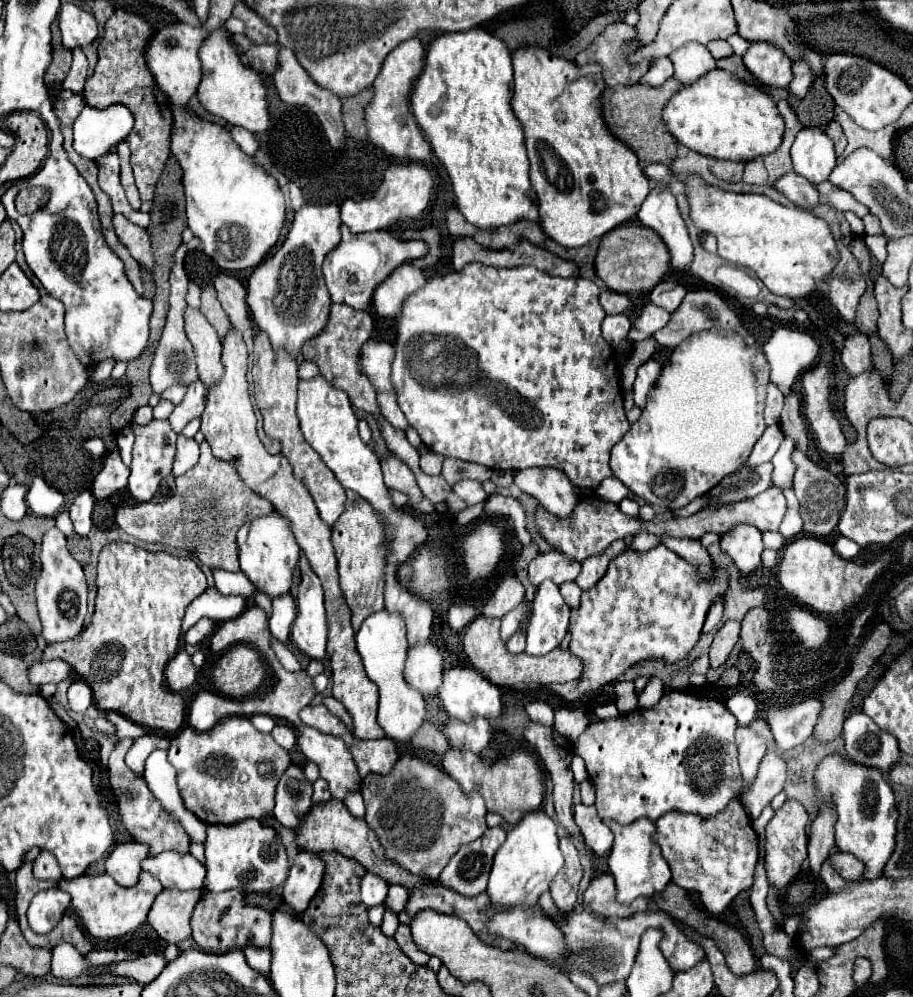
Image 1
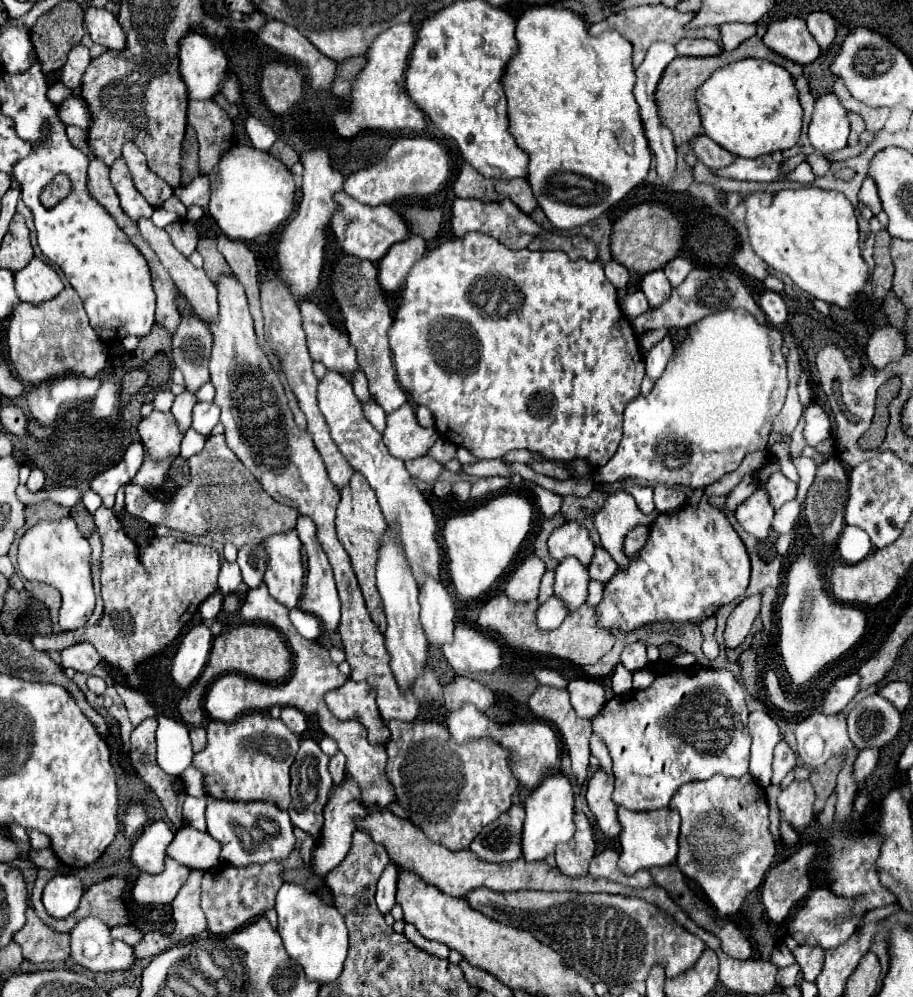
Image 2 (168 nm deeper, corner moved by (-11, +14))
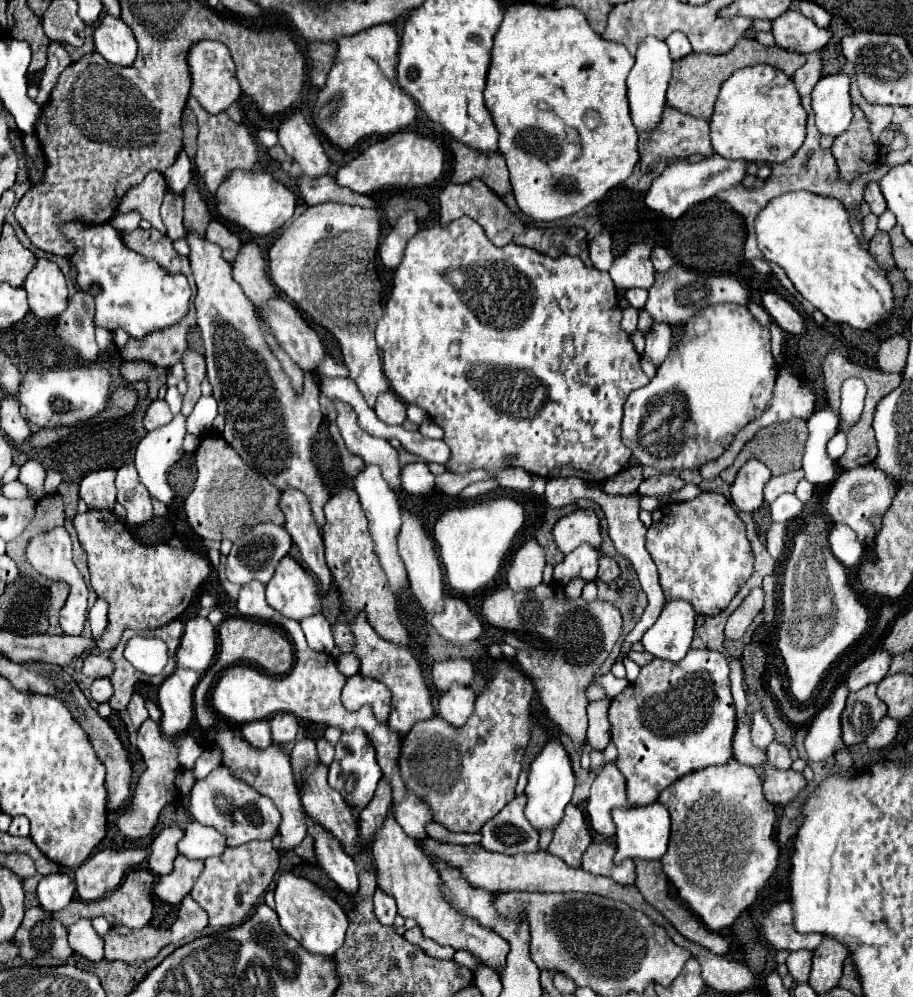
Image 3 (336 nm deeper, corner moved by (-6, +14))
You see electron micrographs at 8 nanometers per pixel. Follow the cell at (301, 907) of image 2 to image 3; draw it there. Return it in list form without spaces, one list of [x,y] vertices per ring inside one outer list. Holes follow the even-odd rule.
[[[283,872],[275,886],[275,902],[277,902],[277,916],[283,932],[291,938],[295,938],[309,954],[315,956],[327,956],[331,958],[341,946],[347,930],[347,916],[343,908],[329,898],[321,888],[317,888],[313,882]]]

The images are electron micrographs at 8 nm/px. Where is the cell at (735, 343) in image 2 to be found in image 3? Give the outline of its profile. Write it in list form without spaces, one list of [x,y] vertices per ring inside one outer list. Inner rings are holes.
[[[729,302],[703,308],[685,324],[681,342],[671,348],[667,360],[657,368],[655,378],[629,394],[621,424],[623,444],[631,448],[633,460],[641,466],[657,468],[661,472],[697,470],[705,462],[719,458],[731,446],[737,432],[769,408],[777,374],[779,370],[771,354],[769,330],[763,328],[747,308]],[[699,438],[707,444],[701,446]]]

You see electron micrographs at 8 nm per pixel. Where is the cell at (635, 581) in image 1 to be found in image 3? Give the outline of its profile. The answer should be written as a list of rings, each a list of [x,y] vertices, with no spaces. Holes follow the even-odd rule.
[[[703,492],[685,502],[661,504],[653,512],[653,524],[647,530],[647,552],[657,566],[665,600],[687,600],[701,616],[719,614],[727,608],[753,572],[753,552],[745,536],[745,524],[733,510],[731,502],[717,492]]]

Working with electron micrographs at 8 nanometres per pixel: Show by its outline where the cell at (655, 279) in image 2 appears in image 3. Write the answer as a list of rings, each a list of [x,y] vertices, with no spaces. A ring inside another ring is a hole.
[[[633,242],[629,250],[615,258],[611,266],[611,278],[615,282],[617,290],[629,290],[629,288],[645,288],[649,290],[655,282],[655,268],[649,260],[653,242]]]

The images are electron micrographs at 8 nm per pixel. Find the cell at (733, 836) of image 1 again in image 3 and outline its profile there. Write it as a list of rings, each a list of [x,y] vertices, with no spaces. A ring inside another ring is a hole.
[[[731,760],[729,764],[709,766],[701,772],[691,772],[679,778],[671,788],[663,790],[659,802],[671,814],[671,838],[669,850],[661,858],[663,870],[677,886],[679,896],[691,906],[691,910],[703,920],[703,924],[719,932],[735,922],[735,918],[747,910],[759,894],[769,886],[777,870],[779,846],[775,842],[775,808],[763,796],[761,780],[749,764]]]

